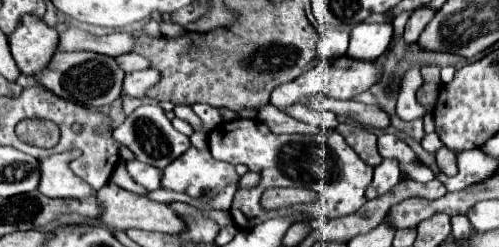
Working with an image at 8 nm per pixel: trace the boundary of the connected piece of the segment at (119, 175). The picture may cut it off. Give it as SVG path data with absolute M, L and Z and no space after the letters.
M119 162L117 164L117 168L115 168L115 172L113 172L113 176L111 176L111 182L113 184L117 184L119 188L125 188L125 190L129 190L129 192L135 192L135 194L145 194L147 190L143 190L143 186L139 188L135 182L131 182L131 176L127 174L127 170L123 170L123 162Z

